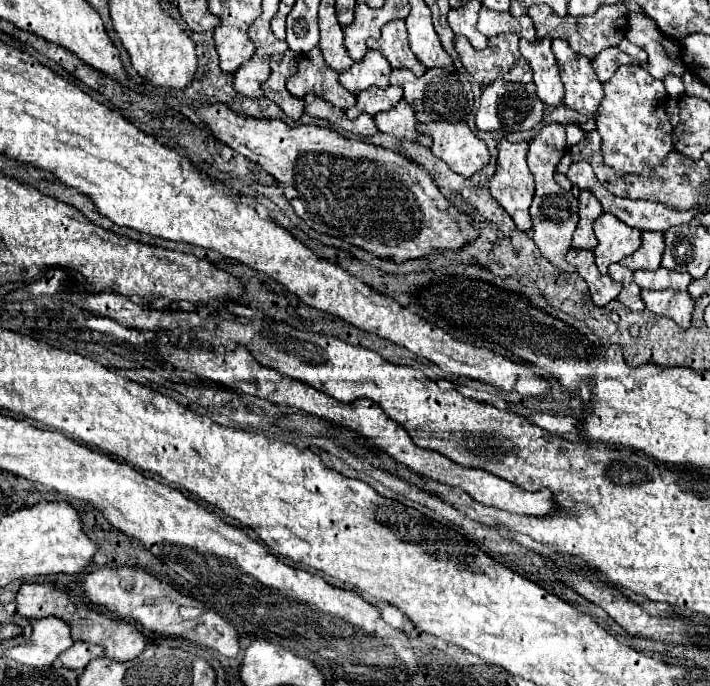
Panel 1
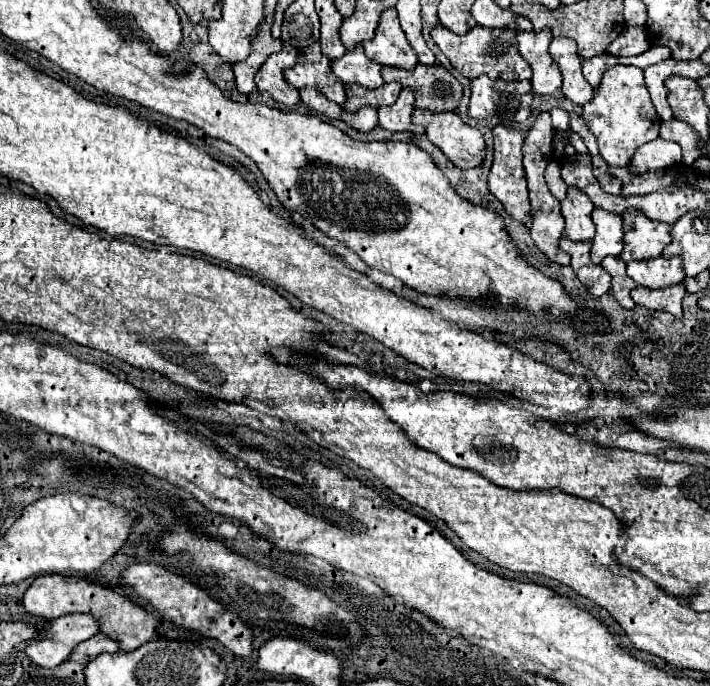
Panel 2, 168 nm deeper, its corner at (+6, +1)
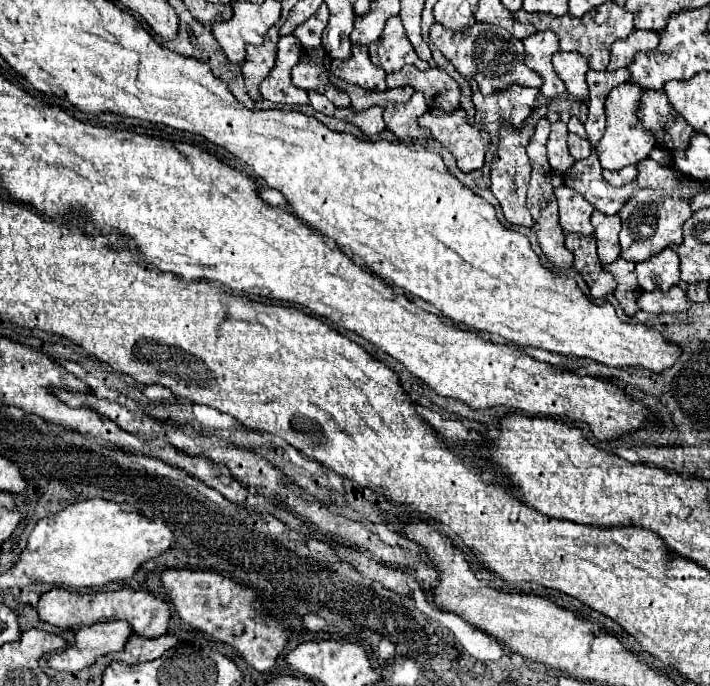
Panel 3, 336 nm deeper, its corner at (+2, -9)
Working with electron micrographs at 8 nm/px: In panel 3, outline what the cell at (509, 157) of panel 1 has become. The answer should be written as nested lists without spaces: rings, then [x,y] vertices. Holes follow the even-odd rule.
[[[503,125],[499,129],[499,149],[495,153],[495,159],[491,163],[491,193],[497,197],[497,201],[501,203],[503,215],[511,225],[525,225],[525,227],[533,227],[535,221],[525,205],[525,193],[527,193],[527,185],[529,185],[529,177],[531,177],[531,163],[529,157],[525,153],[529,139],[533,135],[533,125],[529,127],[507,127]]]

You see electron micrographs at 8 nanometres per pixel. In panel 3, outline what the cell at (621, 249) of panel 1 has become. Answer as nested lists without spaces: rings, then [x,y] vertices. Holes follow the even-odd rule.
[[[595,211],[591,215],[591,225],[595,227],[599,263],[605,267],[605,265],[617,261],[617,257],[621,253],[621,247],[619,247],[621,219],[619,219],[619,215],[601,215],[601,211]]]

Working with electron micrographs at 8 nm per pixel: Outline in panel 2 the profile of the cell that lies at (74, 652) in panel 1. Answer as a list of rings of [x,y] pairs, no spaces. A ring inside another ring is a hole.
[[[97,633],[95,637],[79,643],[73,653],[87,655],[87,657],[93,659],[93,657],[97,657],[101,653],[117,653],[117,651],[119,651],[119,647],[117,647],[117,641],[115,639],[105,637],[105,633]]]

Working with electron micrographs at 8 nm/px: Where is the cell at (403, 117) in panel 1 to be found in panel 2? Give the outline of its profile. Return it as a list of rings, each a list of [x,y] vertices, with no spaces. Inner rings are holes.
[[[403,89],[397,101],[391,107],[379,107],[379,125],[387,131],[413,131],[413,133],[423,133],[423,129],[415,127],[411,123],[411,113],[413,113],[413,101],[415,95],[411,89]]]

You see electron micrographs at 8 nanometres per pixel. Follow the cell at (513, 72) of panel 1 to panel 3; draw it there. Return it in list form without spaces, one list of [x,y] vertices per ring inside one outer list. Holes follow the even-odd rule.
[[[435,23],[431,27],[429,39],[465,79],[475,79],[485,95],[505,91],[511,85],[541,87],[543,83],[543,79],[523,63],[523,43],[509,35],[509,31],[501,31],[501,27],[475,23],[473,27],[469,27],[469,31],[449,31]]]

